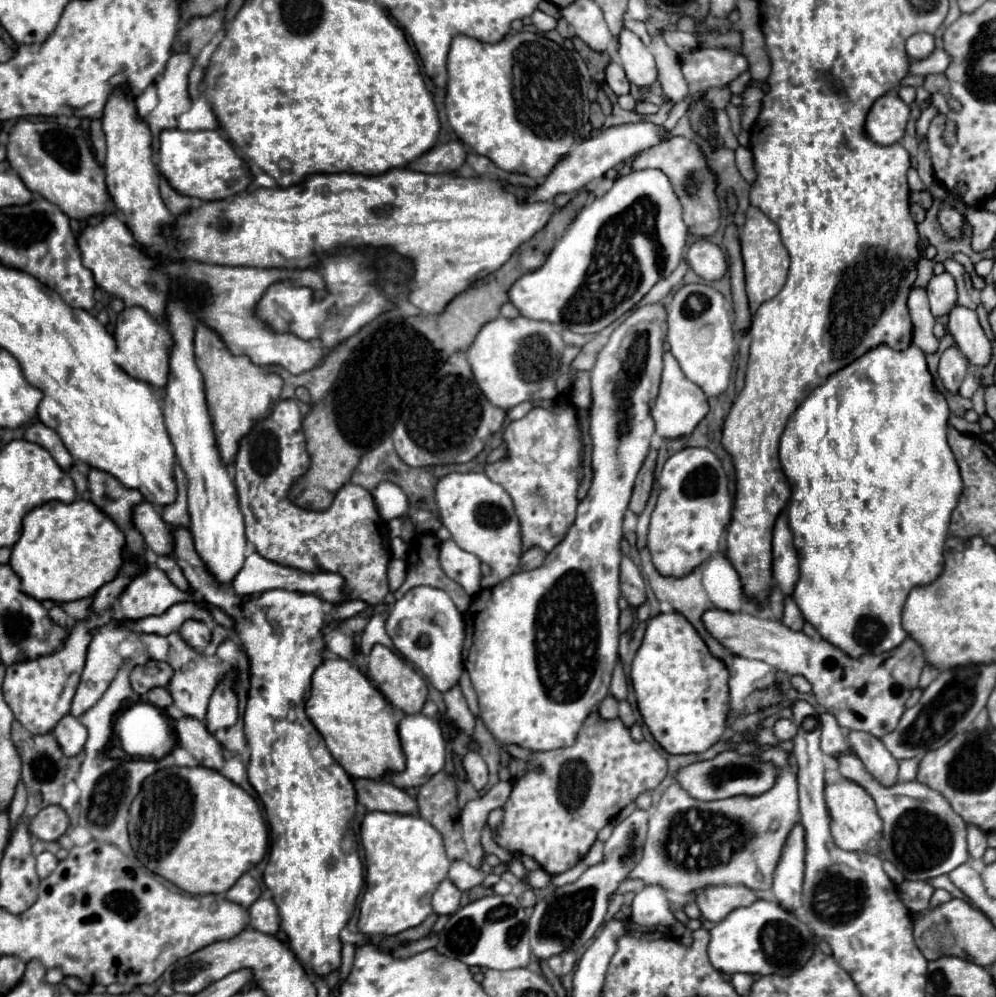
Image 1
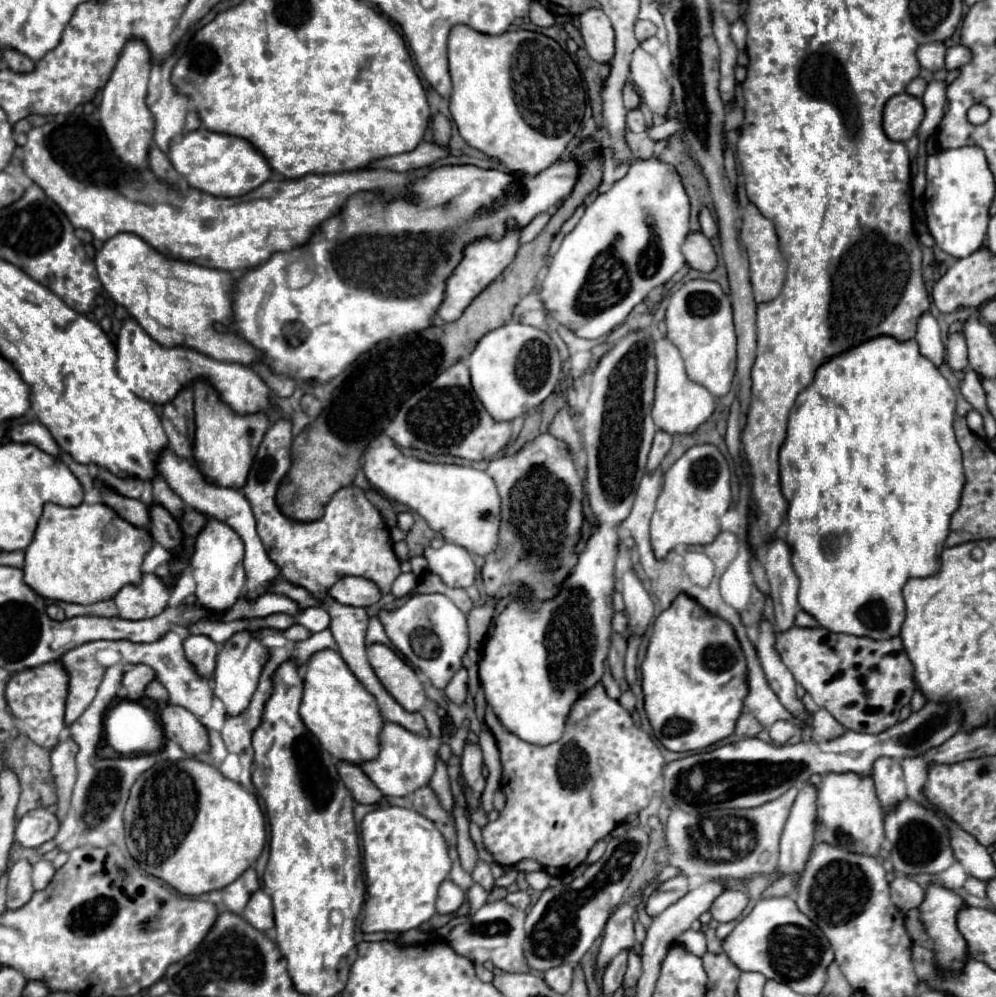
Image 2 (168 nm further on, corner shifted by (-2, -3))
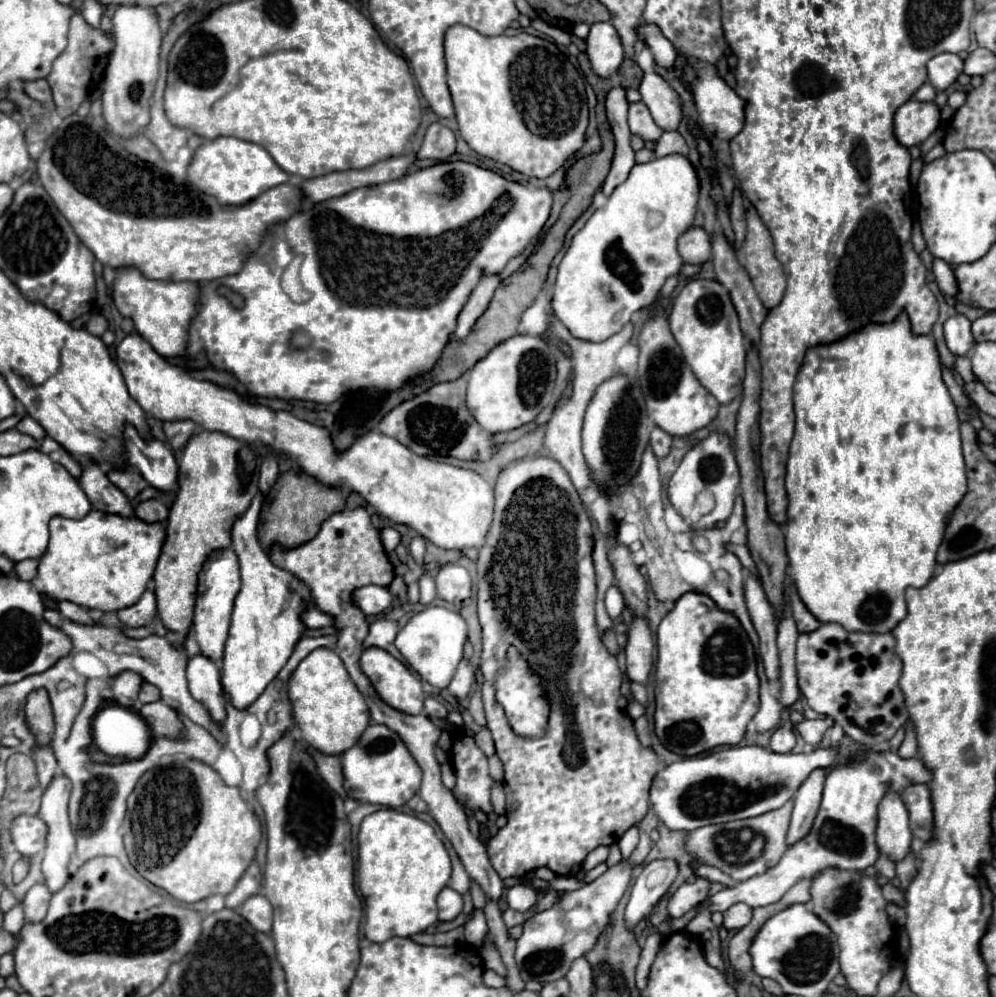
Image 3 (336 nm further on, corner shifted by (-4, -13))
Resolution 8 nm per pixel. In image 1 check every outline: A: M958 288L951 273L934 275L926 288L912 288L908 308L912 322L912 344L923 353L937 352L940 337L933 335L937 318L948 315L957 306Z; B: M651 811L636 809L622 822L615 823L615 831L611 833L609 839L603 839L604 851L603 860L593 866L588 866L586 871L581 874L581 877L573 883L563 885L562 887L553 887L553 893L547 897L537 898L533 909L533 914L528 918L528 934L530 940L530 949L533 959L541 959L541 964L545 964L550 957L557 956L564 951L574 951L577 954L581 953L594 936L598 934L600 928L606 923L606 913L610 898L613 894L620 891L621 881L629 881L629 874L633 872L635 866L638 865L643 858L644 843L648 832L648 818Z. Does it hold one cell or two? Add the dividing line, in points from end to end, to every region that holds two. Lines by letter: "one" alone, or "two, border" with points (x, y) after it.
A: two, border (926, 288), (925, 292), (930, 312), (936, 319)
B: one

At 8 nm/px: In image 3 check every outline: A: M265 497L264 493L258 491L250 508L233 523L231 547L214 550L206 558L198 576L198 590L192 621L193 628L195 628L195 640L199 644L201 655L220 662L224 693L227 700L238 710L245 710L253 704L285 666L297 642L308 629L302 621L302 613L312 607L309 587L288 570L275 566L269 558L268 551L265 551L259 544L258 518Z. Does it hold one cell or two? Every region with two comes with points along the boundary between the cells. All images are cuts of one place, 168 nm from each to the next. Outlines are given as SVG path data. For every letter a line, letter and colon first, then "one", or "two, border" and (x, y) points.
A: two, border (231, 546), (237, 556), (241, 583), (233, 601), (228, 636), (223, 646), (220, 662)

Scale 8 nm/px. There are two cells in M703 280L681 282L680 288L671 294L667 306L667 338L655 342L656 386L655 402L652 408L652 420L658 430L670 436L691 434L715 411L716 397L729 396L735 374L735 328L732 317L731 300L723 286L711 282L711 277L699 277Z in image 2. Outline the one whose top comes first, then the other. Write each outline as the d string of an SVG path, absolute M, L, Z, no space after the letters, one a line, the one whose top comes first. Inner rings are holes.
M699 277L703 280L689 280L689 282L681 282L680 288L671 294L669 298L669 306L667 306L667 316L665 316L665 324L667 324L667 338L671 343L679 349L681 357L683 357L686 374L692 382L701 384L711 392L714 397L729 396L731 383L734 382L733 374L735 374L735 328L732 317L731 300L727 296L727 292L723 286L717 282L711 282L711 277Z
M668 338L655 342L656 386L655 402L652 408L652 420L658 430L670 436L691 434L715 411L716 397L701 384L692 382L686 374L683 357L679 349Z

